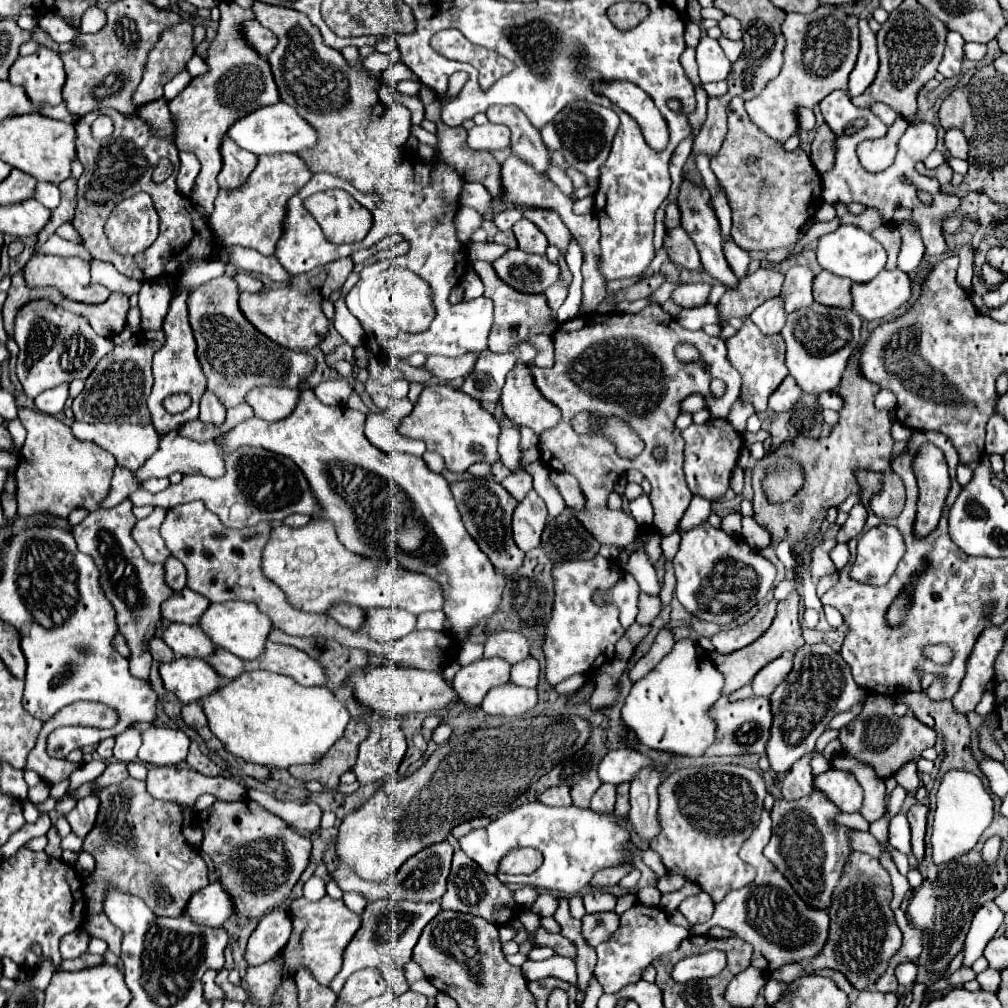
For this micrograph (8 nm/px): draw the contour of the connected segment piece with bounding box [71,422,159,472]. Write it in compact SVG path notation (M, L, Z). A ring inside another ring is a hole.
M73 422L73 434L79 440L93 442L103 446L111 452L117 460L117 466L127 470L137 470L143 462L155 454L159 446L159 434L155 428L149 426L135 426L135 424L83 424Z

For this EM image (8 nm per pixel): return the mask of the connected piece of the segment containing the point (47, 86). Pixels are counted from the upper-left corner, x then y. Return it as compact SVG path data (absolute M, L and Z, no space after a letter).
M41 46L33 56L19 58L15 66L11 66L9 82L15 86L23 86L35 108L59 106L63 102L63 62L53 50L47 50L45 46Z

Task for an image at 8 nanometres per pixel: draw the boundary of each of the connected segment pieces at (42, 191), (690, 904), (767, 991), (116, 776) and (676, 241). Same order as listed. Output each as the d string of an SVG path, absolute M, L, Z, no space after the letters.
M39 182L33 198L41 202L45 208L55 208L59 204L59 188L51 182Z
M701 892L697 896L691 896L679 904L679 912L689 920L689 924L707 922L715 910L715 902L709 894Z
M769 978L767 984L765 984L765 988L763 988L763 994L765 994L767 1004L777 1002L777 1000L783 996L785 990L787 990L787 986L783 986L783 982L779 982L779 980L775 980L775 978Z
M115 762L115 764L107 764L105 772L95 780L95 788L93 788L93 794L97 796L105 786L109 784L117 784L121 780L125 780L129 776L127 772L127 766L123 762Z
M683 228L671 230L669 236L665 238L665 244L669 246L671 262L675 262L675 264L679 264L681 268L687 268L687 270L695 270L695 268L701 266L695 244L691 242L691 238L687 238L687 232Z

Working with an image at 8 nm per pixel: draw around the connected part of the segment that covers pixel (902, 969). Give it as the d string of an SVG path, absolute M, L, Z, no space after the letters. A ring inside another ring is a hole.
M903 962L895 968L895 976L899 980L899 984L907 986L907 984L913 984L915 982L915 974L917 974L917 966L911 964L911 962Z

